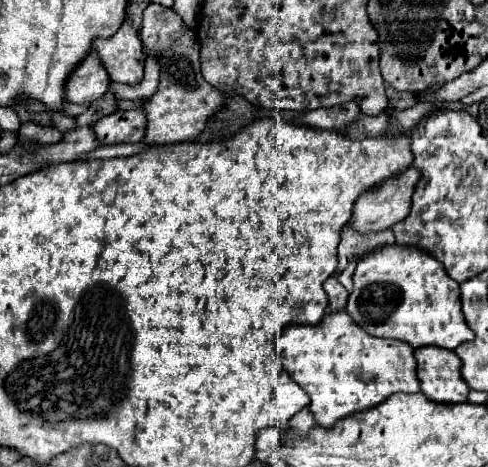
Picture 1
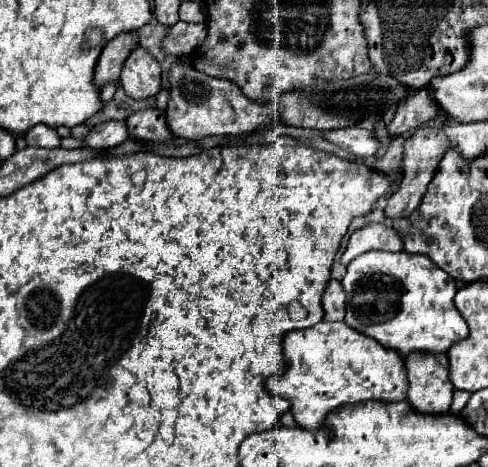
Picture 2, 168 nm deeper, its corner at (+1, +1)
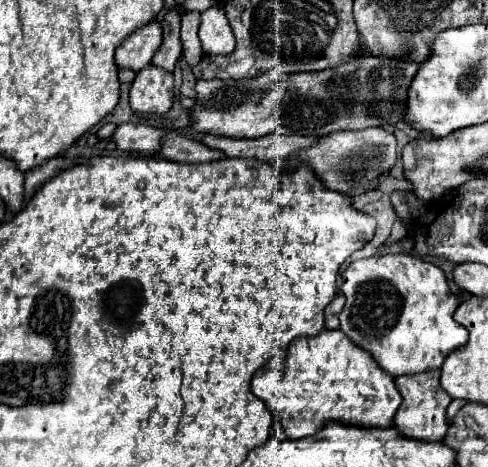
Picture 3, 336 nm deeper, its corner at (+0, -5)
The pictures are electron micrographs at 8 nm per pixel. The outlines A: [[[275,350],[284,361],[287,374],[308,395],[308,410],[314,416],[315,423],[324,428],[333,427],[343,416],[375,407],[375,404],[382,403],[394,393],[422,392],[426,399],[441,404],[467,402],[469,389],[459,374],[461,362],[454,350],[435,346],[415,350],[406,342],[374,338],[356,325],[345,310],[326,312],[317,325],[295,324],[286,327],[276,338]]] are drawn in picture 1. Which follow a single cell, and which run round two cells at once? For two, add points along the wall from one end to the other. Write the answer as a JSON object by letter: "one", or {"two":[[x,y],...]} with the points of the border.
{"A":{"two":[[415,350],[413,356],[416,361],[416,376],[420,391]]}}

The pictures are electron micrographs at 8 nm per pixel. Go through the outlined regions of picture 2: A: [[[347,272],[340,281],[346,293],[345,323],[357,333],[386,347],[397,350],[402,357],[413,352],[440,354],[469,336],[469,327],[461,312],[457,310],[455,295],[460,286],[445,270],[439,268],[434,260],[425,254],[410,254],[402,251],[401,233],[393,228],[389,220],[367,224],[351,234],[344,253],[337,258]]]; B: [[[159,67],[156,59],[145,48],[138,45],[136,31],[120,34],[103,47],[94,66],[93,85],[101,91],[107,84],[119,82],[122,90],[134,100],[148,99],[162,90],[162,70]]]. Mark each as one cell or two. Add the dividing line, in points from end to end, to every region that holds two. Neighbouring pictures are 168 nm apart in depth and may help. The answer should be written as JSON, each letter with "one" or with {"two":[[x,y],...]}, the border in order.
{"A":{"two":[[401,251],[378,249],[365,251],[357,255],[346,266]]},"B":{"two":[[137,45],[124,58],[119,73],[119,81]]}}

